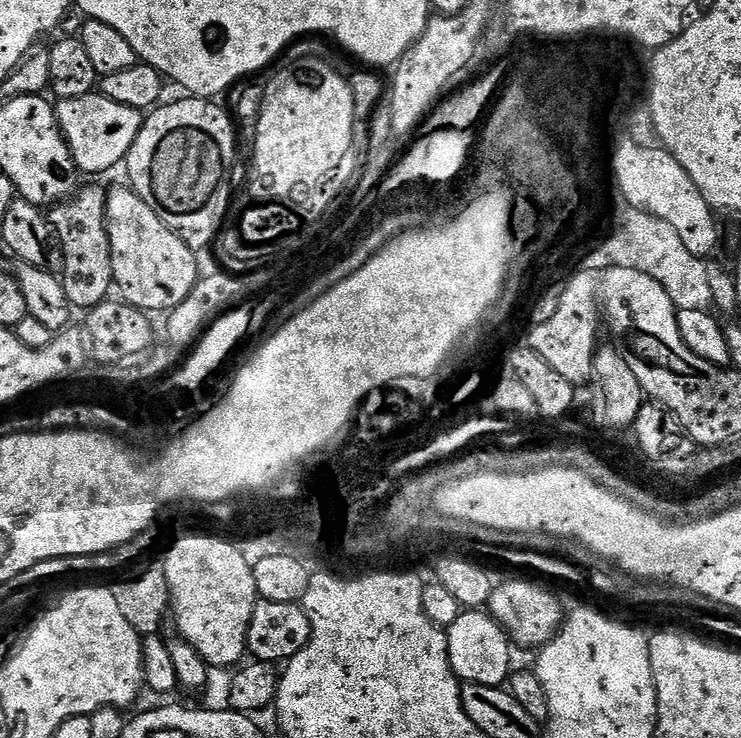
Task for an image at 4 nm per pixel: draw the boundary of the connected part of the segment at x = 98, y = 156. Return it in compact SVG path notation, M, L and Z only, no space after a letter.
M99 94L61 100L55 109L60 133L70 146L77 169L84 174L89 172L92 176L100 176L127 161L130 146L134 146L145 118L145 113L134 110L134 106L122 106L122 102L114 102L114 98Z

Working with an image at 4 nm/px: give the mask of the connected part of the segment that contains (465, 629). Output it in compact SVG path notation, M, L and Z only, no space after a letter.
M464 610L446 628L448 661L456 679L466 684L501 687L510 673L510 656L514 647L507 632L484 610Z

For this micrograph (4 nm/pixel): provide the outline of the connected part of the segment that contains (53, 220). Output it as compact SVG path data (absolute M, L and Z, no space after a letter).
M81 187L76 195L60 201L59 204L51 205L50 223L54 229L55 239L58 241L59 251L64 258L62 269L62 281L71 307L78 310L91 310L105 303L109 299L108 291L113 291L113 278L111 272L111 248L110 238L107 234L107 198L108 192L103 188Z

